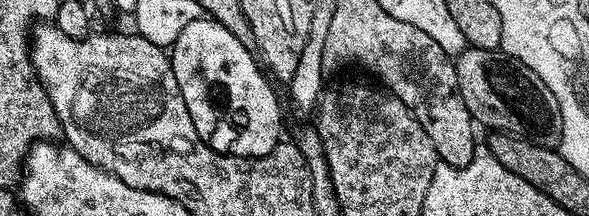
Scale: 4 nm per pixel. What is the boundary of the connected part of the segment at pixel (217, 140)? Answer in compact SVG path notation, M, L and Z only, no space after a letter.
M211 19L187 24L170 46L170 56L174 79L178 79L178 91L182 91L186 111L190 111L190 119L198 135L212 150L216 153L227 153L229 157L264 157L281 140L280 101L272 90L273 82L258 64L253 50L234 39L234 35L226 31L226 27Z

